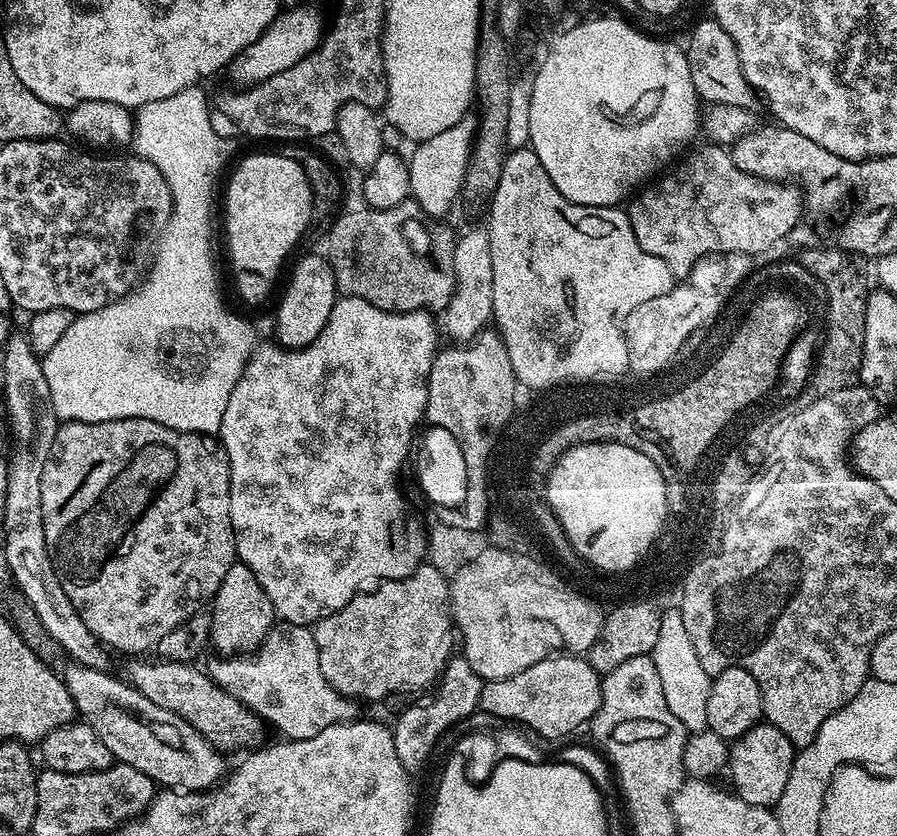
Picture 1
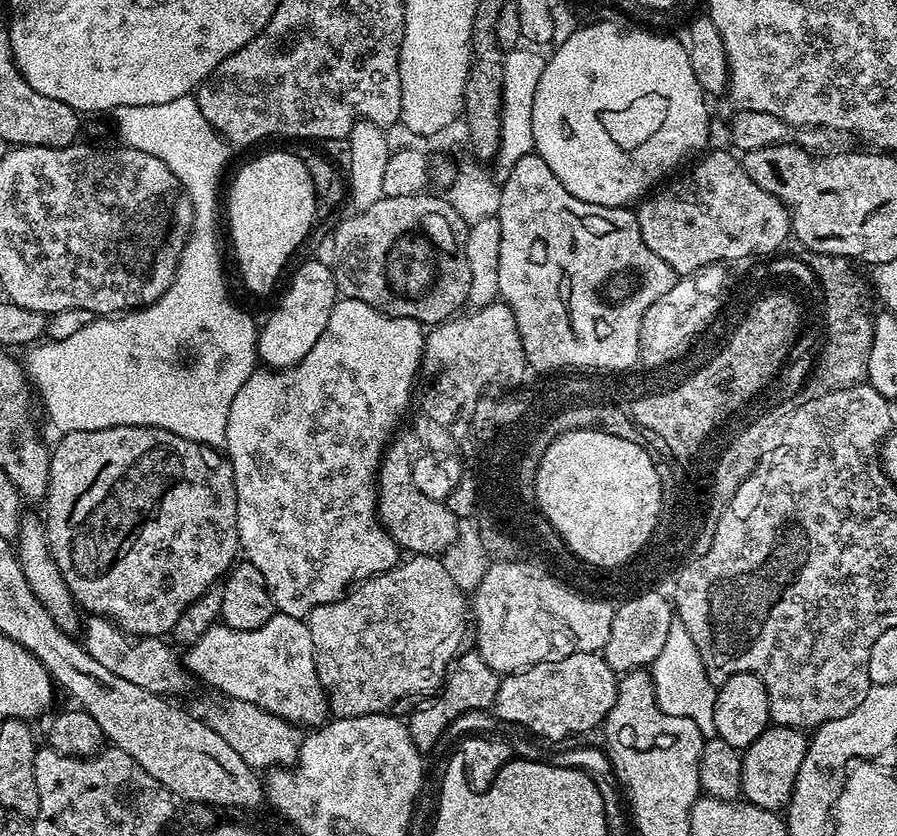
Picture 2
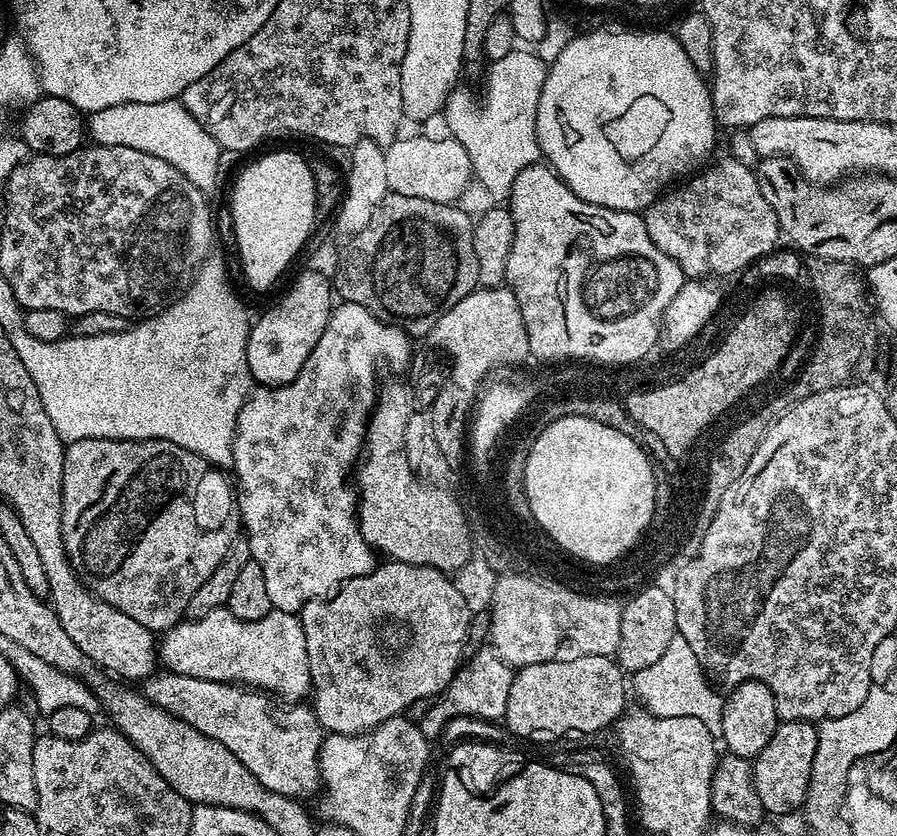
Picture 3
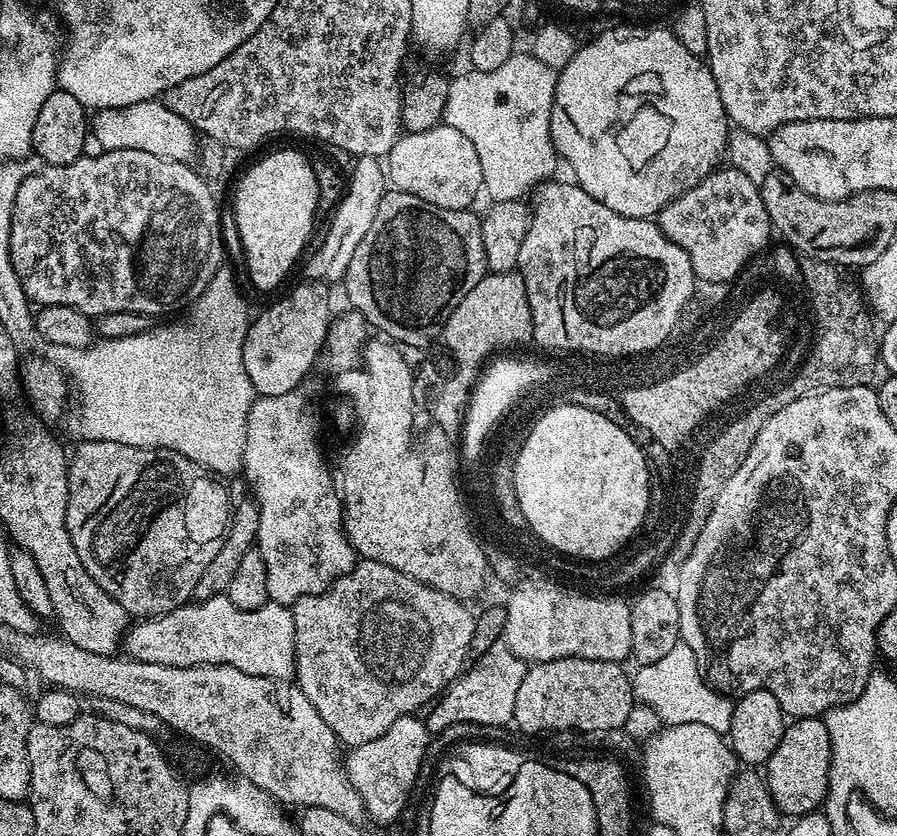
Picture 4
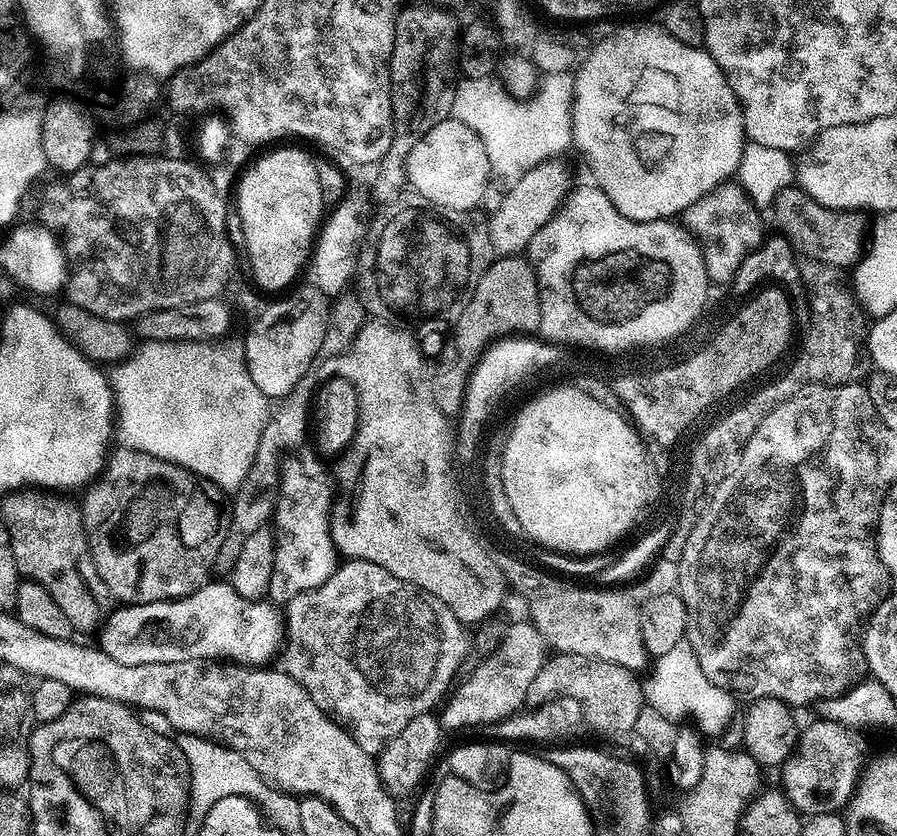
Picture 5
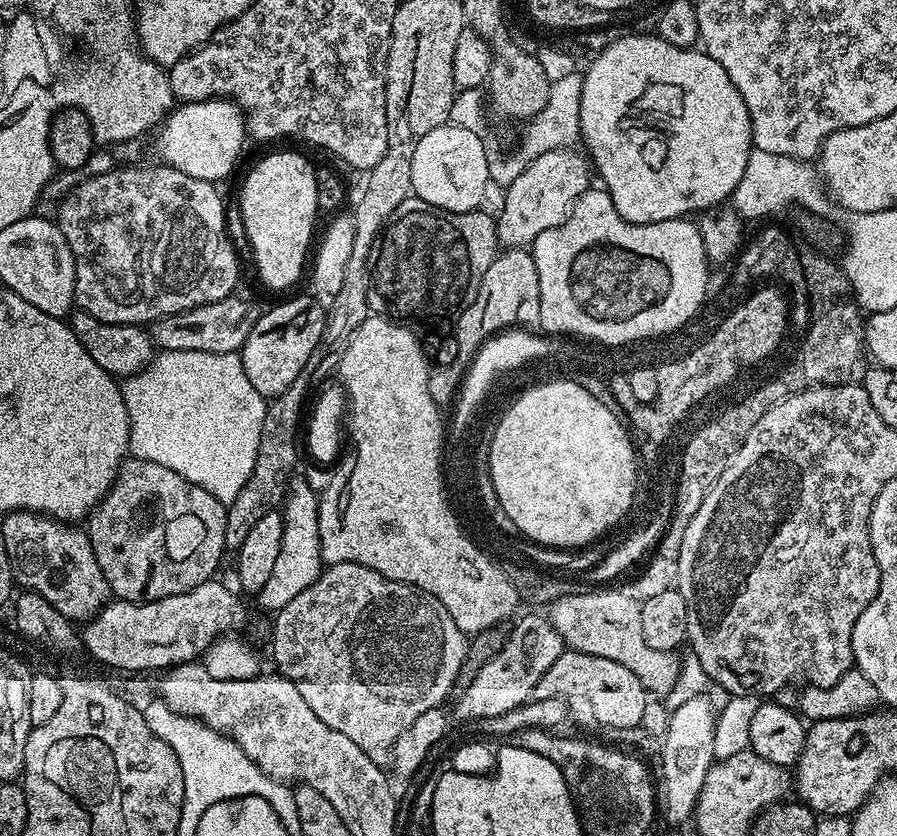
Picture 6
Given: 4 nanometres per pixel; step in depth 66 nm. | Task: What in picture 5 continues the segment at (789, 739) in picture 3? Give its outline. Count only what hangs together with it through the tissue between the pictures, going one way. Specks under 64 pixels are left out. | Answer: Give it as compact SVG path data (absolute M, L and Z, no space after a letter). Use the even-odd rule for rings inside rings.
M816 718L816 721L813 722L812 725L809 726L808 729L801 731L799 733L798 739L796 740L794 747L792 748L790 755L787 760L785 760L782 764L782 767L779 769L780 772L780 780L784 785L782 785L782 791L785 796L785 798L791 802L792 807L796 809L797 812L801 814L813 814L813 813L819 813L819 812L827 812L830 808L830 803L832 800L832 795L835 794L836 791L839 790L839 788L846 788L848 787L851 782L853 785L854 782L854 776L852 780L852 774L855 772L859 762L860 762L860 752L858 749L856 749L856 740L854 737L855 735L852 735L843 724L839 724L837 720L826 720L823 718Z

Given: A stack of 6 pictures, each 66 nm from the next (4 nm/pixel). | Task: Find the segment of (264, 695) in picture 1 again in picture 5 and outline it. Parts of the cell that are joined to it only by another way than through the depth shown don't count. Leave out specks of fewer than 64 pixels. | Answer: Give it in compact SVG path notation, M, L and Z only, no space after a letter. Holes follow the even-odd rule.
M206 582L198 590L194 590L189 596L184 596L181 600L163 600L162 602L150 602L149 604L125 604L117 607L110 612L108 619L99 629L98 647L105 652L110 658L114 658L114 662L123 662L126 666L142 666L143 664L161 664L162 662L186 662L187 660L214 660L219 661L221 658L227 658L229 661L235 662L241 666L264 666L272 659L277 659L278 653L281 651L284 642L284 617L281 609L275 603L263 600L247 600L242 598L242 594L238 594L232 589L231 583L216 582L220 584L212 584Z

